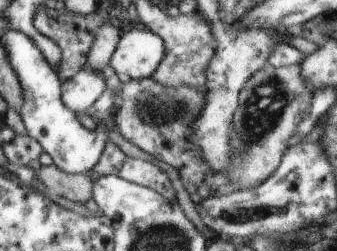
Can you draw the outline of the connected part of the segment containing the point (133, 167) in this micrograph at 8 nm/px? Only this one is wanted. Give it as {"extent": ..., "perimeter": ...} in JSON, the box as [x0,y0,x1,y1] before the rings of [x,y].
{"extent":[119,157,177,201],"perimeter":[[[128,157],[124,161],[124,166],[119,175],[126,180],[153,188],[161,195],[167,197],[169,201],[175,201],[177,193],[173,190],[171,179],[155,163]]]}

